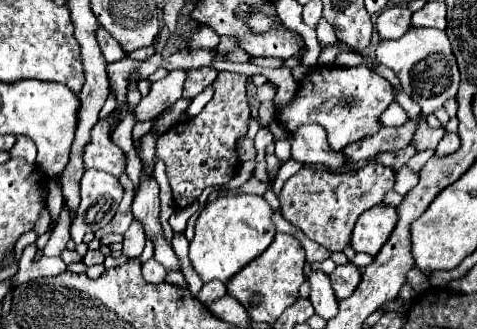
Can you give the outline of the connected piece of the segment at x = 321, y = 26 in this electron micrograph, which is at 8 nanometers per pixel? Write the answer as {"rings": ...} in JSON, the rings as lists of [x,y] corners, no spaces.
{"rings":[[[319,19],[315,29],[317,29],[317,39],[319,41],[323,41],[325,45],[333,45],[333,27],[325,19]]]}

